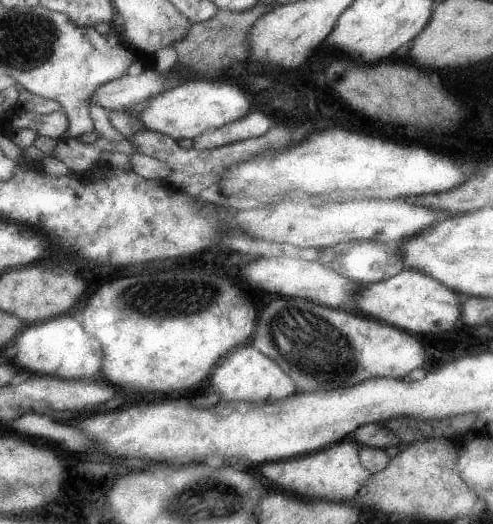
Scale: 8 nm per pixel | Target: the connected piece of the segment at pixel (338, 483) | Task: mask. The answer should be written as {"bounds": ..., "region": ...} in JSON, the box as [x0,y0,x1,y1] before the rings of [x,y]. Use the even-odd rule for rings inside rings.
{"bounds":[258,438,389,502],"region":[[[345,438],[319,452],[302,454],[287,460],[265,462],[265,464],[258,464],[258,467],[267,481],[277,484],[285,492],[289,490],[291,494],[297,496],[301,494],[303,498],[309,496],[306,499],[311,500],[353,502],[361,484],[365,484],[365,480],[371,474],[381,472],[381,469],[389,464],[389,459],[384,449],[358,446],[349,438]]]}

